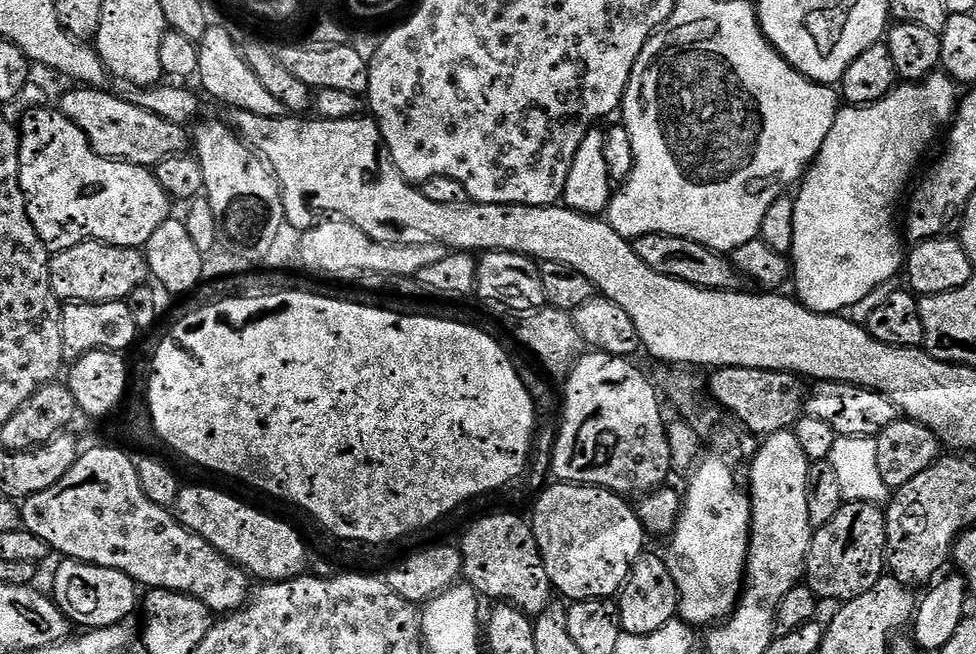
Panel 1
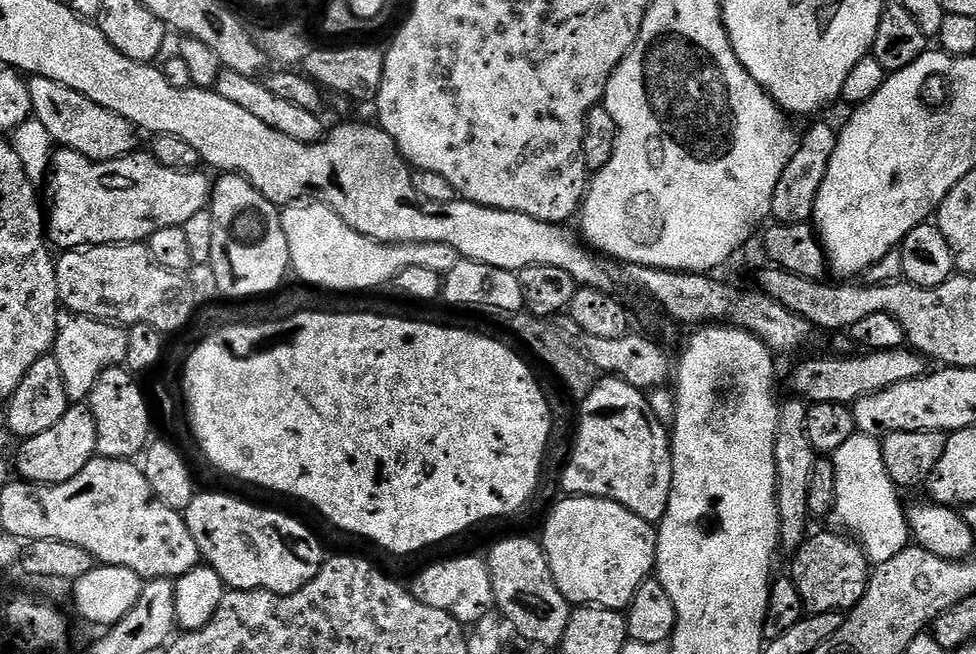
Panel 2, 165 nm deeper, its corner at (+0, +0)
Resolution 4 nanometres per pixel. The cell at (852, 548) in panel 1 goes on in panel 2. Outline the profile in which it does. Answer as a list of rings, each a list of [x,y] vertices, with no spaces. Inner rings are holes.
[[[836,532],[809,535],[791,557],[793,560],[790,575],[798,586],[798,594],[802,594],[805,613],[847,613],[868,589],[870,561],[864,555],[863,548],[855,539]]]

